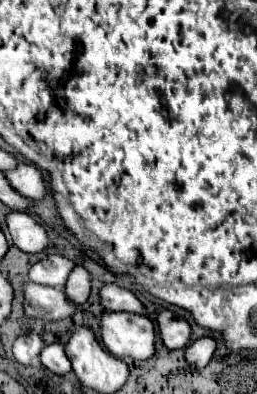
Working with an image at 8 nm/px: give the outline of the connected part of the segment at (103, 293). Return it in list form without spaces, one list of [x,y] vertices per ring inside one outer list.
[[[104,285],[100,289],[100,305],[106,311],[130,311],[130,313],[144,313],[144,305],[140,303],[140,299],[118,287],[118,285]]]

